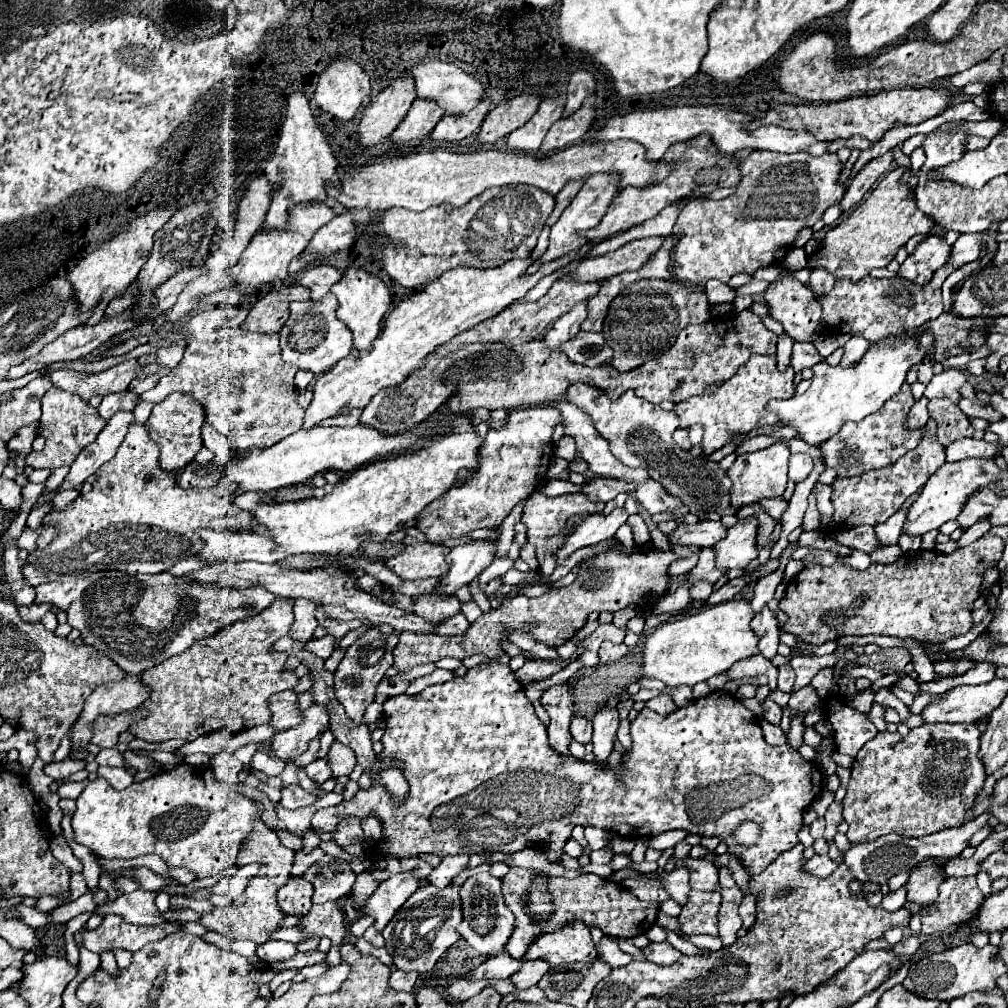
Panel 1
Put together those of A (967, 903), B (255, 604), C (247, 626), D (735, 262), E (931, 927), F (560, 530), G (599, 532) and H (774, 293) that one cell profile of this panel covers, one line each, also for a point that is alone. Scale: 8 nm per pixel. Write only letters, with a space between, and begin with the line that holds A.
A E
B
C
D
F
G
H

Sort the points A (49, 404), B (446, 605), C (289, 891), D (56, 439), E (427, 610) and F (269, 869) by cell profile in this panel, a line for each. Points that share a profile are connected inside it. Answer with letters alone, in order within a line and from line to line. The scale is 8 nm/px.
A D
B E
C
F

